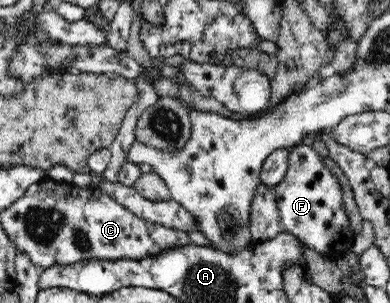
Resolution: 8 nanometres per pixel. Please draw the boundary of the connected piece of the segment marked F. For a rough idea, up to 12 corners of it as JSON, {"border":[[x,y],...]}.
{"border":[[313,146],[268,186],[283,231],[335,261],[356,236],[343,187]]}

